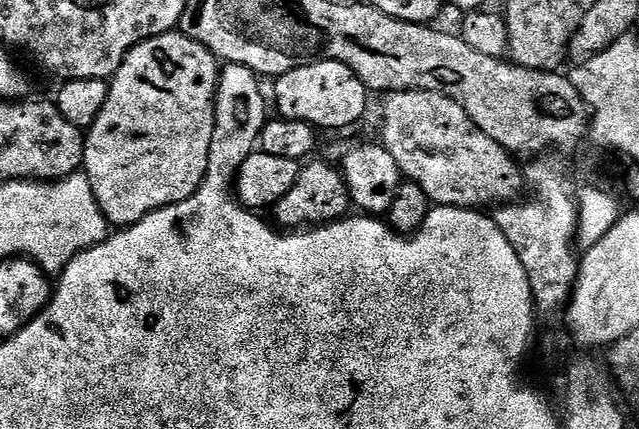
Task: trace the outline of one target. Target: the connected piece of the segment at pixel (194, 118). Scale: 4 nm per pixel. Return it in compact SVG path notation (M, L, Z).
M179 30L142 41L126 53L108 85L106 105L84 140L84 165L94 197L116 229L133 227L150 213L186 201L208 174L210 141L216 128L216 85L222 67L215 55Z

